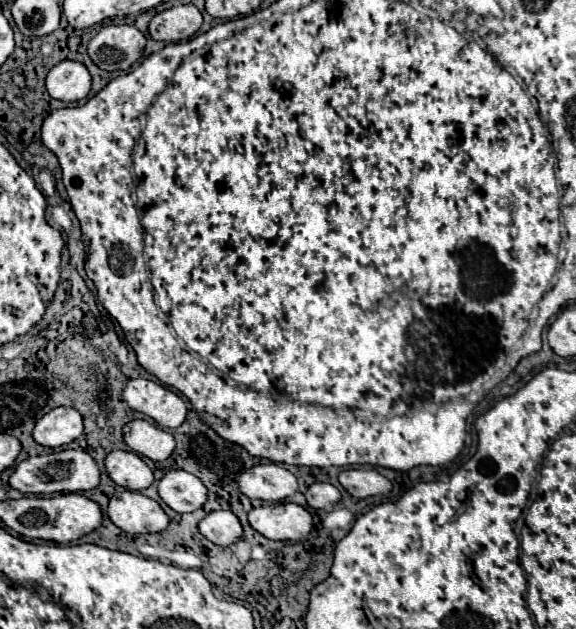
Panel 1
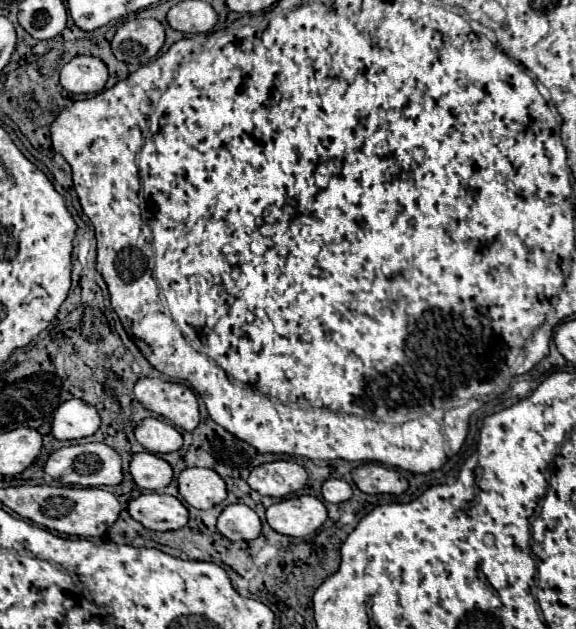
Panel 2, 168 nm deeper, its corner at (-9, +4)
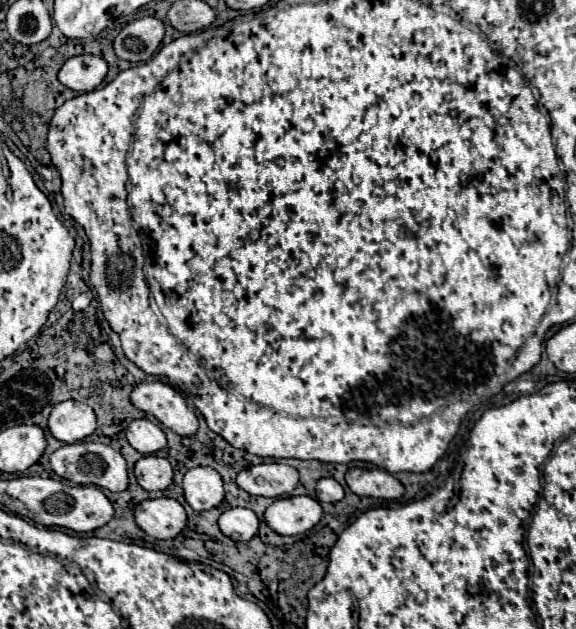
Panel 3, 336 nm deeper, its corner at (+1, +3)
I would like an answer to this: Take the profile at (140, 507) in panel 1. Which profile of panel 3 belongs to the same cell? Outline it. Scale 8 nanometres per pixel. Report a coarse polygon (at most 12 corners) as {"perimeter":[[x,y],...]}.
{"perimeter":[[177,500],[135,506],[135,522],[157,540],[175,538],[187,514]]}

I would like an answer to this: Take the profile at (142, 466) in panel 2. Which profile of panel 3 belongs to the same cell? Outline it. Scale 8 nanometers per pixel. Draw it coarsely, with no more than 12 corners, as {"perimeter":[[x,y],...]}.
{"perimeter":[[159,456],[135,462],[143,490],[165,490],[173,480],[171,464]]}

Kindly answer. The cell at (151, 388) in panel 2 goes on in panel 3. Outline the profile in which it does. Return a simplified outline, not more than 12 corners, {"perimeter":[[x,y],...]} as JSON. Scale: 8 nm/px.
{"perimeter":[[141,382],[131,404],[181,436],[197,416],[165,382]]}

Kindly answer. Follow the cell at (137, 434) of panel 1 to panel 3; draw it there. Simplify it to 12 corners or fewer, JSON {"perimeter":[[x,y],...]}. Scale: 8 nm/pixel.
{"perimeter":[[147,418],[129,424],[127,440],[141,454],[167,446],[163,430]]}

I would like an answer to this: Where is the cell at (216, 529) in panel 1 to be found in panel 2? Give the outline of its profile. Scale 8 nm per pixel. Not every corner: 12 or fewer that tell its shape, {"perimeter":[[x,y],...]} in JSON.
{"perimeter":[[237,503],[223,509],[217,529],[229,541],[251,541],[261,519]]}

